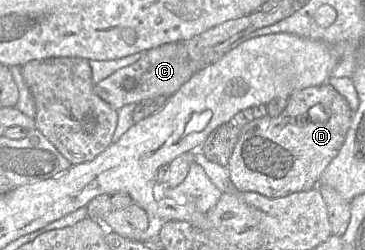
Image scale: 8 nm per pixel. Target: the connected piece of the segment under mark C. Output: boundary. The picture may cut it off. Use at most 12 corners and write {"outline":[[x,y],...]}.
{"outline":[[184,45],[143,53],[94,85],[115,110],[170,97],[194,74]]}

